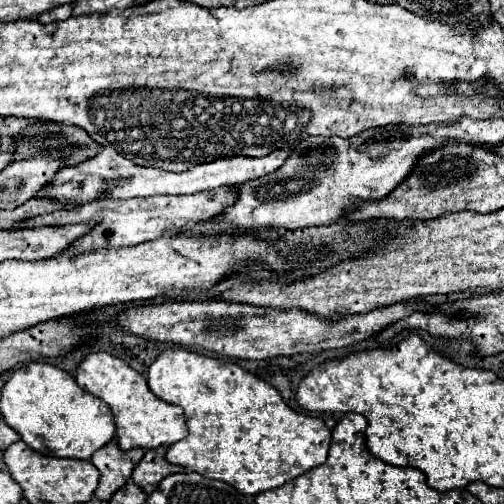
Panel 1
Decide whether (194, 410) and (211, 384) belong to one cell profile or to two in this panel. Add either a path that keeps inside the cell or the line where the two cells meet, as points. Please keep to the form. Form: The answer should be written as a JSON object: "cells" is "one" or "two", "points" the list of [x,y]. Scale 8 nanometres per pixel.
{"cells":"one","points":[[220,395]]}

